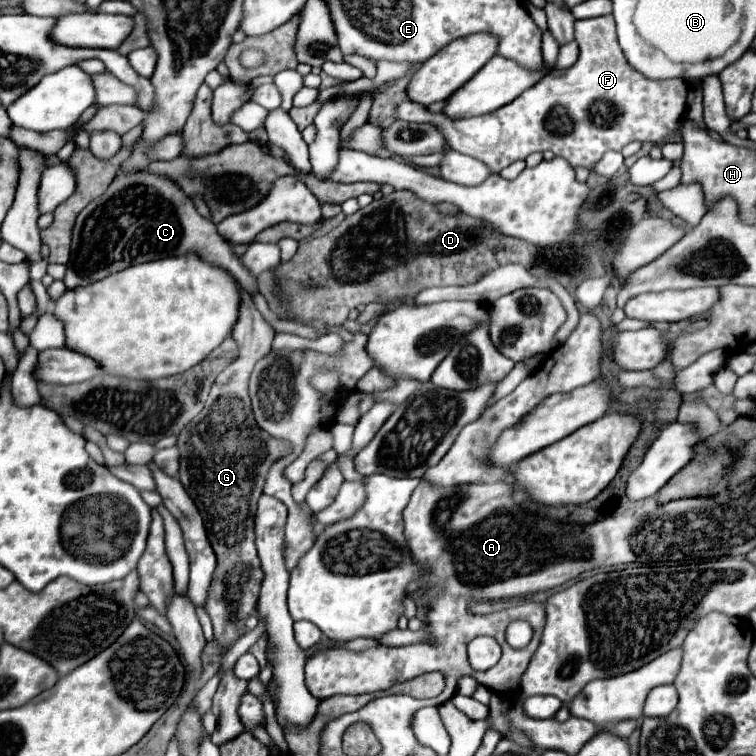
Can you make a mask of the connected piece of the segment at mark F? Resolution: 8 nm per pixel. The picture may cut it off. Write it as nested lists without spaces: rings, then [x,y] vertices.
[[[612,15],[576,21],[576,41],[580,45],[580,57],[570,69],[550,71],[534,87],[530,87],[518,99],[494,113],[468,119],[450,119],[444,113],[428,111],[420,103],[404,101],[398,105],[398,119],[412,123],[434,123],[434,127],[438,127],[438,131],[446,135],[446,141],[452,149],[476,157],[478,161],[486,163],[494,173],[500,173],[504,167],[512,165],[518,159],[526,159],[534,151],[552,151],[554,155],[564,157],[572,167],[586,167],[592,171],[606,151],[622,151],[622,147],[630,141],[682,143],[682,137],[676,137],[676,133],[686,113],[688,83],[684,79],[652,81],[630,69],[620,51]]]

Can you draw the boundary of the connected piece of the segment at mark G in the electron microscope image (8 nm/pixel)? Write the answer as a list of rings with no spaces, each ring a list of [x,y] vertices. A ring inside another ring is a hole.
[[[242,291],[242,297],[240,319],[232,331],[234,341],[238,343],[238,357],[216,377],[204,411],[184,427],[176,445],[180,451],[178,477],[202,513],[210,545],[218,559],[214,583],[210,585],[210,599],[206,599],[204,611],[212,619],[214,637],[222,647],[222,653],[246,633],[244,621],[248,615],[256,613],[262,567],[254,545],[254,511],[270,465],[290,451],[288,443],[262,431],[252,415],[248,379],[256,361],[270,353],[274,329],[264,321],[246,291]]]

